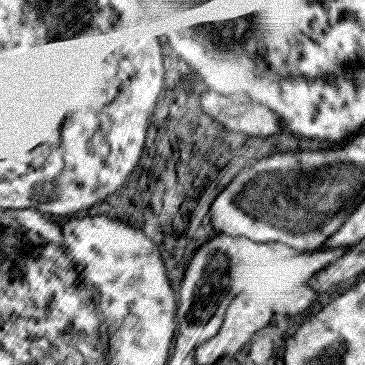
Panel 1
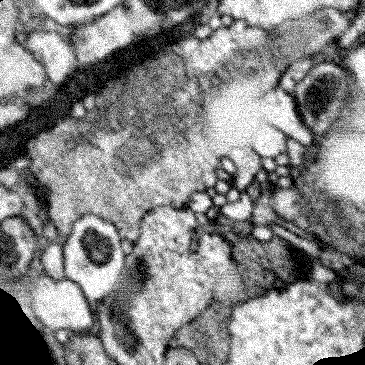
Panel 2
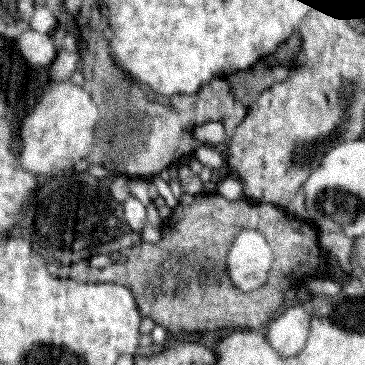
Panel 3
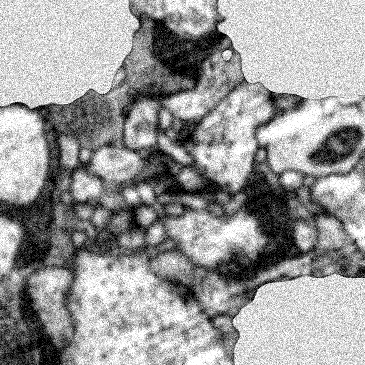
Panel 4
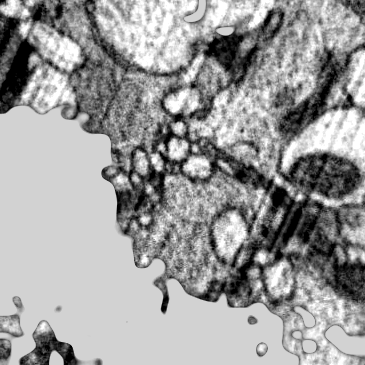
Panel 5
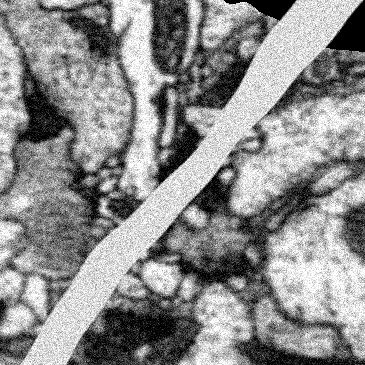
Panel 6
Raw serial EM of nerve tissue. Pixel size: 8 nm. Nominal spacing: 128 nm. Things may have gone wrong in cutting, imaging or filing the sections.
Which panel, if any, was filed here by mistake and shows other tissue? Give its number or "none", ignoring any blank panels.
1

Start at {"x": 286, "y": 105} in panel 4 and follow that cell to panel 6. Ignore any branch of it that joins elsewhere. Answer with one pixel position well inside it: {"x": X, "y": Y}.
{"x": 102, "y": 112}

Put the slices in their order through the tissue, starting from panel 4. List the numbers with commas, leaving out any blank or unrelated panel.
4, 6, 5, 3, 2

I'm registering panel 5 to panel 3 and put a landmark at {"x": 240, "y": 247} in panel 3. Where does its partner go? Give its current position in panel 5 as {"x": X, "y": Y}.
{"x": 227, "y": 218}

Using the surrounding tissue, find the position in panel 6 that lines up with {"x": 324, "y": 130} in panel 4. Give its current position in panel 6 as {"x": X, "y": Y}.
{"x": 147, "y": 9}

